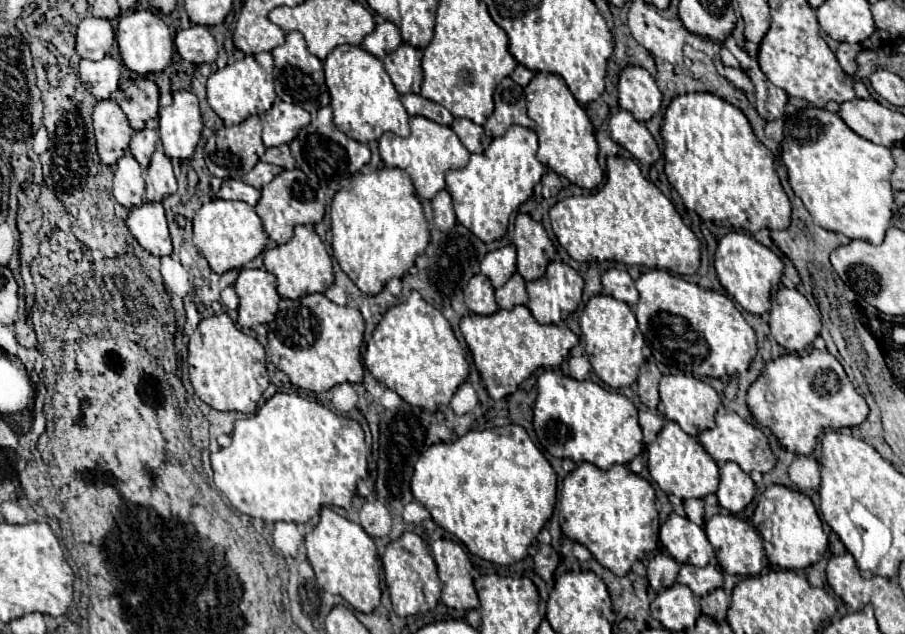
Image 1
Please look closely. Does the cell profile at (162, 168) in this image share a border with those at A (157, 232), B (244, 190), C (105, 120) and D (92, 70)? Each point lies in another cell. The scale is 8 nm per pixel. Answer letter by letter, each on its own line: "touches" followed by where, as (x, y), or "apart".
A: touches (153, 201)
B: apart
C: apart
D: apart

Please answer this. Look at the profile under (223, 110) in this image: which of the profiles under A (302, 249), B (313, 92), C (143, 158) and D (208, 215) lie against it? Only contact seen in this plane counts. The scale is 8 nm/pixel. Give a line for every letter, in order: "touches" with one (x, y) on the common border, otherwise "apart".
A: apart
B: touches (273, 74)
C: apart
D: apart

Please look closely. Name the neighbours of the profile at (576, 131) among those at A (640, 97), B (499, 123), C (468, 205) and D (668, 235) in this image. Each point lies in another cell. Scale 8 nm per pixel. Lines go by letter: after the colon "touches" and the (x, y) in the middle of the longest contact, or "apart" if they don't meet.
A: apart
B: touches (526, 109)
C: touches (537, 150)
D: touches (599, 185)

